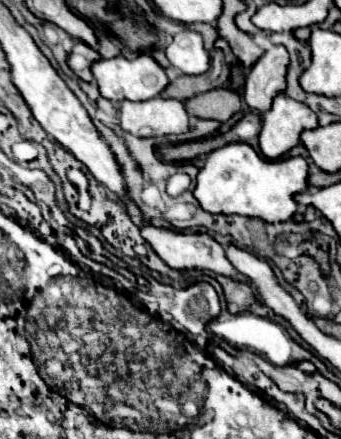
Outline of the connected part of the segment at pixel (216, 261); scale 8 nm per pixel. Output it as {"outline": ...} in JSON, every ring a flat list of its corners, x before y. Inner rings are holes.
{"outline":[[128,202,126,208,128,208,128,214,130,214,132,222,140,226,142,236,148,240,148,244,154,248,154,252,170,268,174,268,174,270,210,270,210,272,220,274,220,276,232,276,232,280,240,280,242,284,252,284,248,280,248,276,240,276,240,272,236,272,236,268,232,268,232,262,224,256,224,248,216,240,212,240,210,236,206,236,206,234,180,234,180,232,174,232,174,230,154,228,154,226,146,224,146,220,142,218,142,214,136,208,134,202]]}

